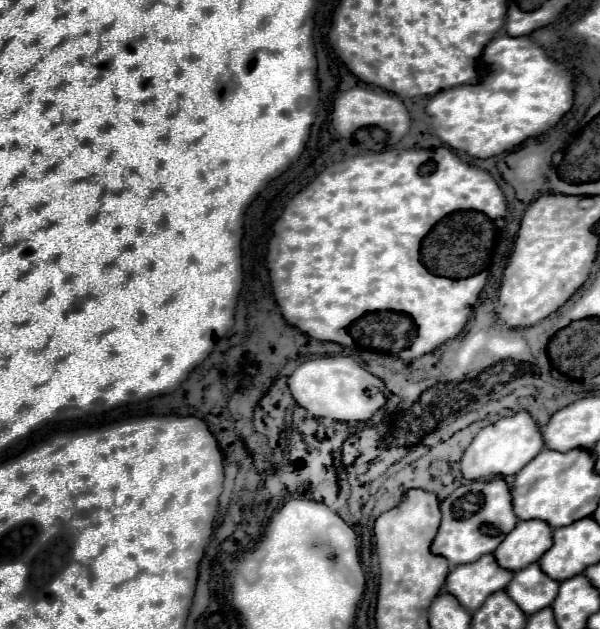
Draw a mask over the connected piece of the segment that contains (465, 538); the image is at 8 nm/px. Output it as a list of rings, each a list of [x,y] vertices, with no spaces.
[[[502,476],[462,484],[446,500],[442,500],[440,508],[442,522],[432,542],[432,552],[446,556],[452,566],[468,564],[484,554],[494,552],[498,544],[508,536],[508,532],[518,524],[518,516],[514,514],[512,506],[512,494]]]

